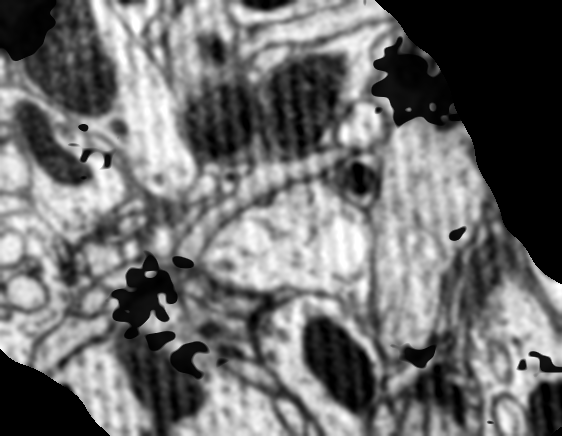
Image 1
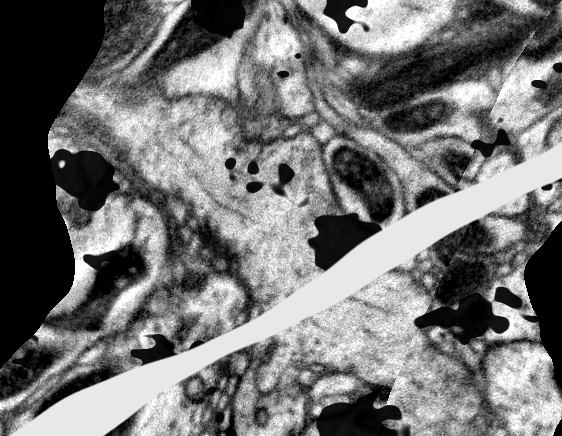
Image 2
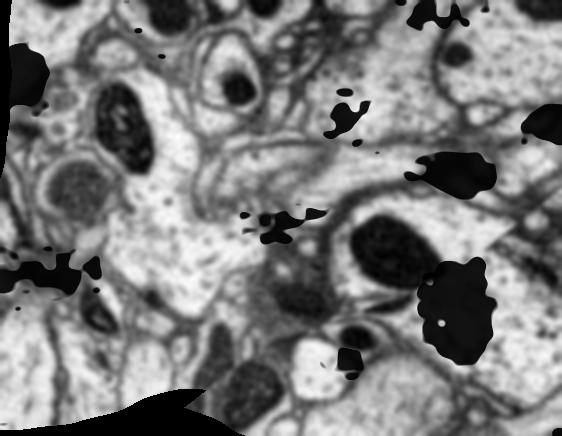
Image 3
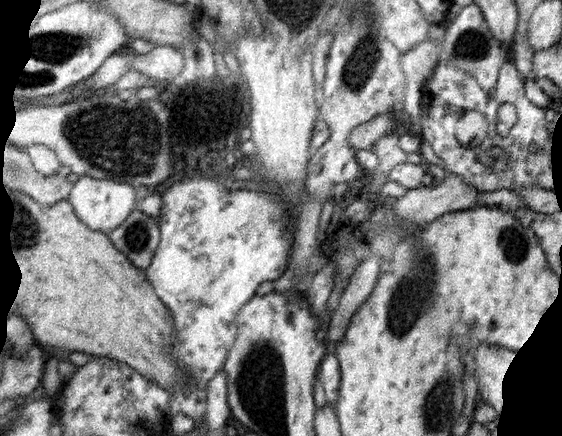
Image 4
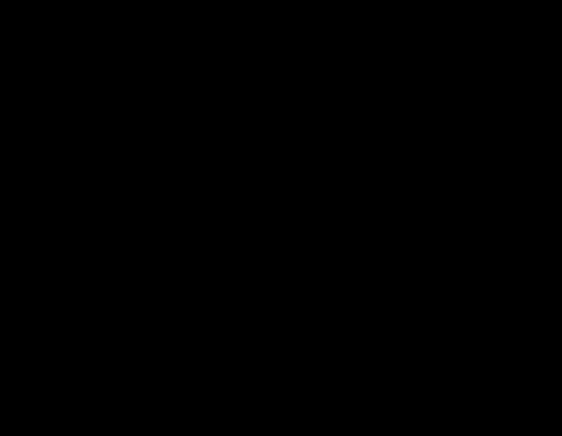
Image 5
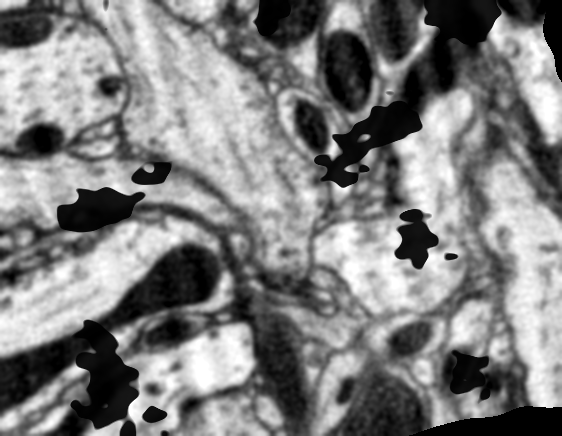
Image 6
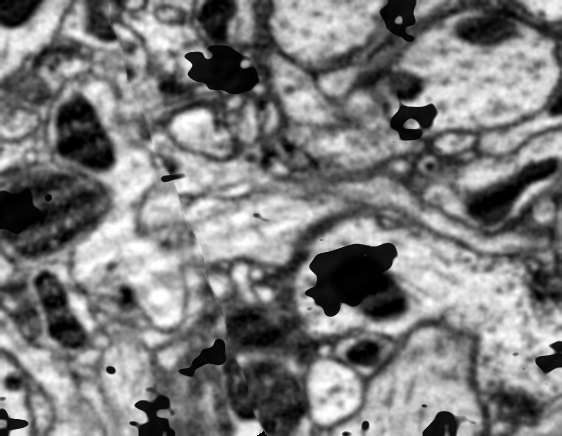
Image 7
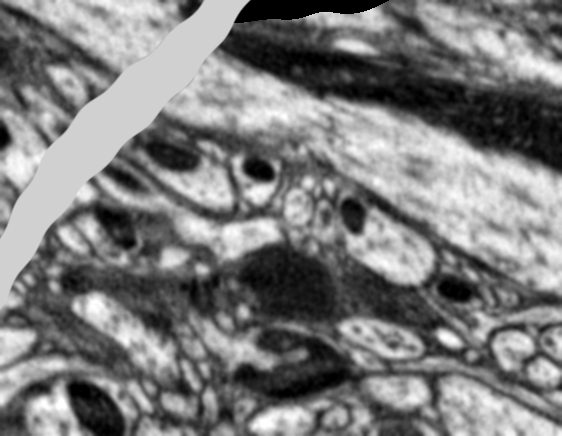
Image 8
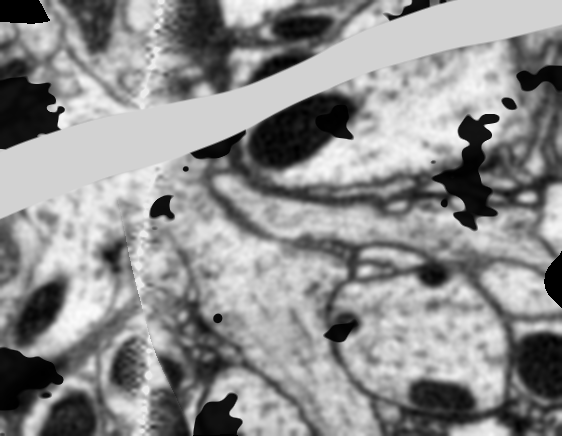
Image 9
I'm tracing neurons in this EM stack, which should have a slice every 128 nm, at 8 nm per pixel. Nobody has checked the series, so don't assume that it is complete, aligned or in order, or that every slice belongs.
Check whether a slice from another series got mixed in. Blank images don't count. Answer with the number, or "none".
8

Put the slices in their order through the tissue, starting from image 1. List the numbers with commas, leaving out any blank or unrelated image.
1, 4, 7, 3, 9, 6, 2

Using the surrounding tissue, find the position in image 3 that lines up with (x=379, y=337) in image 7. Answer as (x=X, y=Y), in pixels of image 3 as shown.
(x=363, y=322)

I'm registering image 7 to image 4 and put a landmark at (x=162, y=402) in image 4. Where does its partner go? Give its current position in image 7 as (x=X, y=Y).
(x=513, y=300)

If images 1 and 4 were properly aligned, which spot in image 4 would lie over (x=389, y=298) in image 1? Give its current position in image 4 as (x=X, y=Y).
(x=183, y=349)

